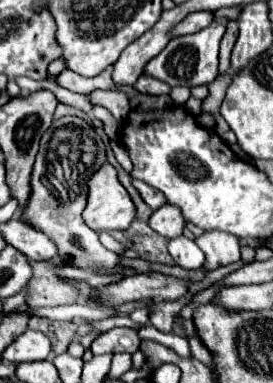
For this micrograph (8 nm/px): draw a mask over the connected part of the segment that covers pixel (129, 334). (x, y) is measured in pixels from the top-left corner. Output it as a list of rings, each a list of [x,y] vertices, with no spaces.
[[[111,328],[103,334],[99,334],[93,344],[91,344],[91,352],[93,354],[105,354],[105,352],[137,352],[139,350],[139,336],[133,328]]]

